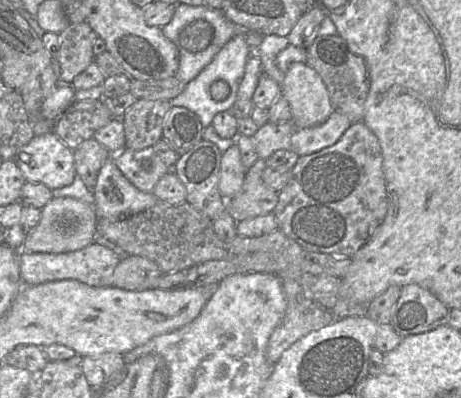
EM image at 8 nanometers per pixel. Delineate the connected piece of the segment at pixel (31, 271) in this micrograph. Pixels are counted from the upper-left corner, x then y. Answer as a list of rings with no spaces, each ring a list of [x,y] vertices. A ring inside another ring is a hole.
[[[91,243],[68,253],[22,253],[19,252],[19,270],[24,285],[33,286],[51,281],[77,280],[91,287],[112,286],[113,273],[121,259],[111,250]]]

